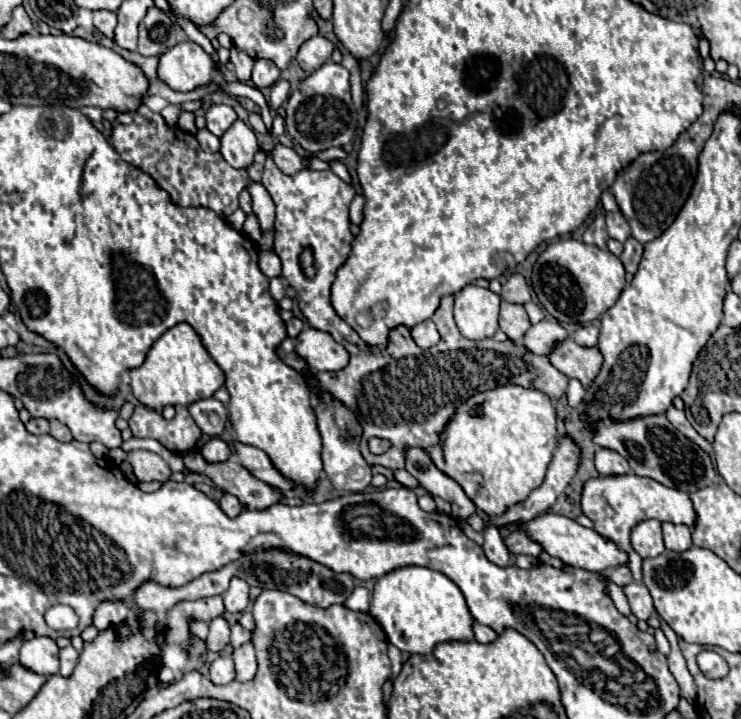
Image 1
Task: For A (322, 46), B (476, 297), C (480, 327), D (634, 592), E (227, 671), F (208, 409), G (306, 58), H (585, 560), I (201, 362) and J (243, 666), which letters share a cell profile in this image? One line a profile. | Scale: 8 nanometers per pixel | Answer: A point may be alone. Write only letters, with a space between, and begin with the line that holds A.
A G
B C
D
E
F
H
I
J

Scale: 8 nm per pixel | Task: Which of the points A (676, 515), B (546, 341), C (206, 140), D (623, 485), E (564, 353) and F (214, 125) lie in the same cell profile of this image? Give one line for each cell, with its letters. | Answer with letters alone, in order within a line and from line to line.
A D
B
C
E
F

